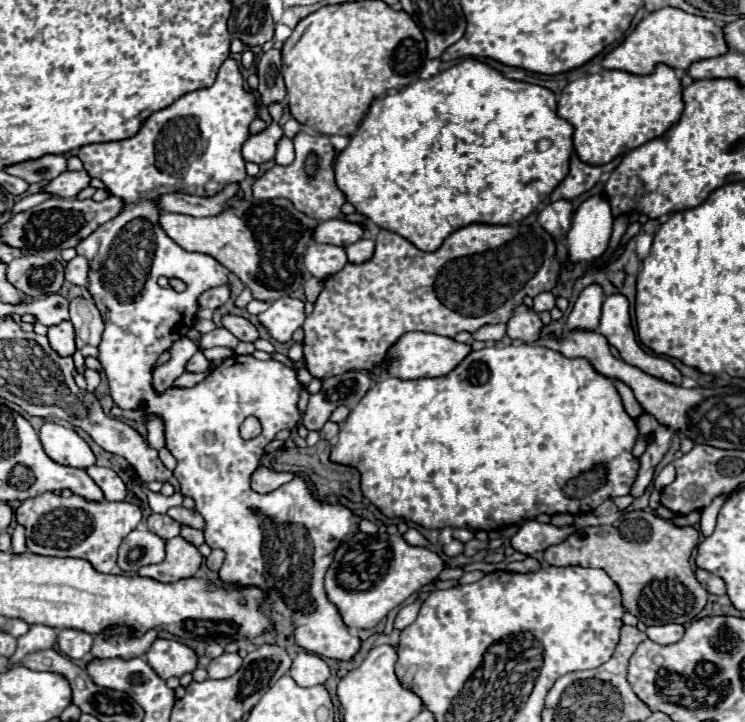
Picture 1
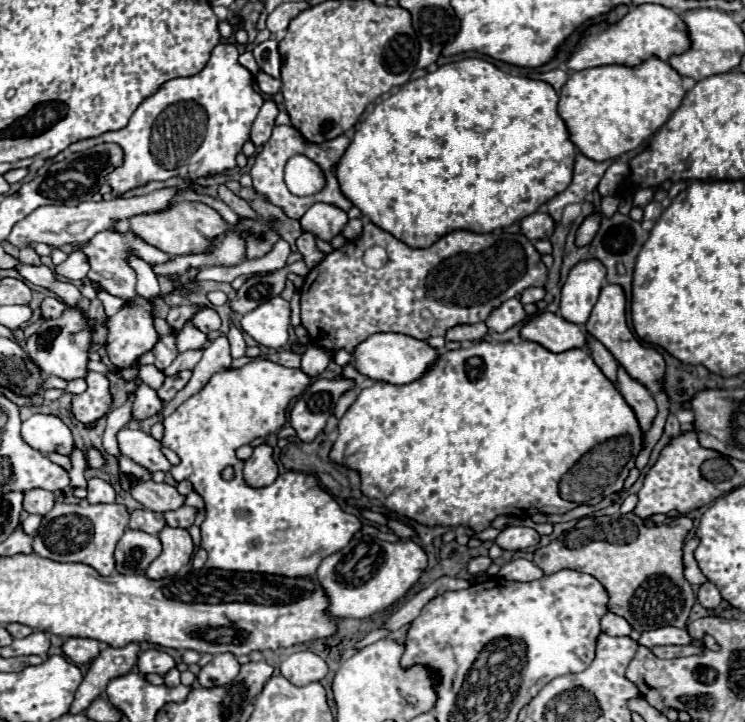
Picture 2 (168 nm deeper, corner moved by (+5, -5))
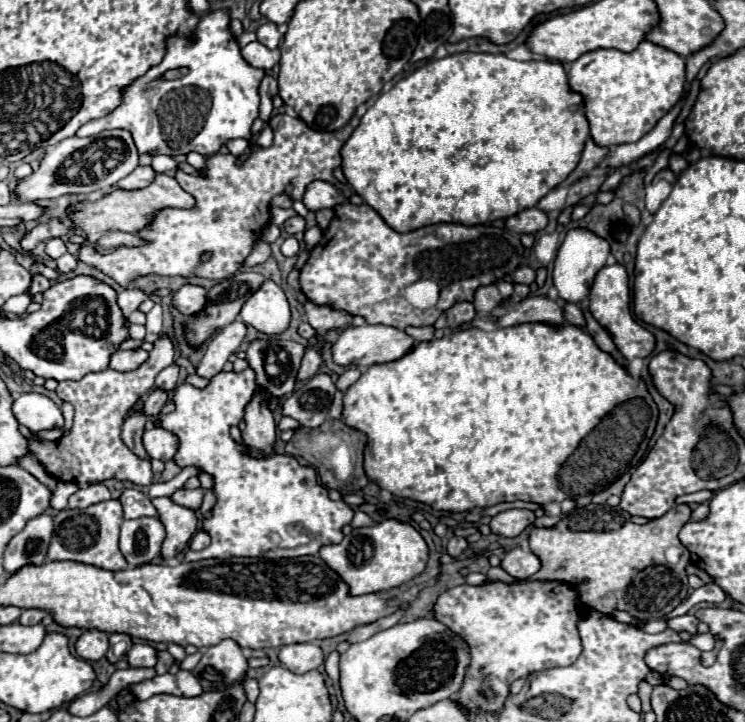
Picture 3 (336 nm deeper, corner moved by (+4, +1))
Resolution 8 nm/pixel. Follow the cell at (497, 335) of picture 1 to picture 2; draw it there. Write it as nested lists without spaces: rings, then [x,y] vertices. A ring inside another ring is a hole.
[[[472,323],[472,325],[462,325],[462,327],[452,327],[446,331],[444,339],[448,341],[480,341],[488,333],[488,327],[484,323]]]

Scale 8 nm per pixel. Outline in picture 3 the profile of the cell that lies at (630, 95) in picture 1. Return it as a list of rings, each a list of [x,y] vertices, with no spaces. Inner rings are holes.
[[[641,41],[639,49],[631,53],[597,49],[581,55],[567,67],[567,79],[571,91],[583,97],[595,145],[613,147],[639,141],[677,105],[685,89],[685,59],[651,41]]]

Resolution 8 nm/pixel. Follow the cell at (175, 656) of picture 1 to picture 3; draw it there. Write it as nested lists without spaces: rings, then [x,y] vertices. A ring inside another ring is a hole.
[[[137,643],[127,653],[127,661],[131,667],[155,667],[157,663],[157,649],[147,643]]]

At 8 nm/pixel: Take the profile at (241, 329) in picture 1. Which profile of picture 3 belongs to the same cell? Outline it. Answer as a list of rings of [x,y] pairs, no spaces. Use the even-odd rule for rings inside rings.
[[[185,285],[175,293],[173,303],[183,315],[189,315],[189,317],[197,315],[197,313],[205,311],[205,307],[207,307],[207,291],[203,287]]]

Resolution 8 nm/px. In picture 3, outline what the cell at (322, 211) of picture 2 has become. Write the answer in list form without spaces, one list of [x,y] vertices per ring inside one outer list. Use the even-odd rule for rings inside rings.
[[[313,181],[303,195],[303,203],[307,205],[307,209],[331,209],[333,211],[337,205],[347,203],[347,199],[331,183]]]

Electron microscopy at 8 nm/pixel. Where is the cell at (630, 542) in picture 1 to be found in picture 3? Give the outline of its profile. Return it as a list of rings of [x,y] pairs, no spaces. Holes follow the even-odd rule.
[[[591,505],[575,509],[551,529],[531,529],[529,545],[541,561],[541,569],[535,575],[519,580],[498,566],[491,567],[486,576],[489,581],[509,584],[534,580],[567,581],[579,589],[581,601],[589,609],[605,615],[611,615],[613,609],[623,609],[639,621],[661,621],[689,591],[685,571],[689,565],[689,551],[677,537],[689,519],[689,505],[677,505],[647,525],[633,523],[631,515],[619,507]],[[671,547],[677,547],[681,553],[677,561],[667,557]]]

